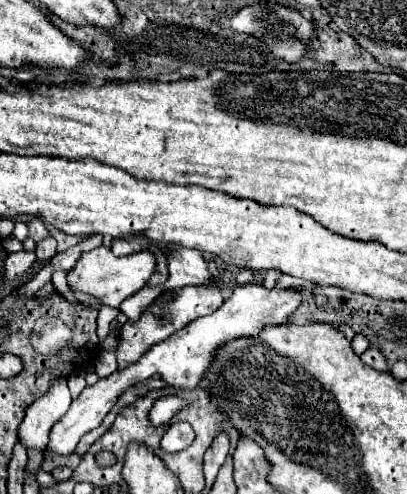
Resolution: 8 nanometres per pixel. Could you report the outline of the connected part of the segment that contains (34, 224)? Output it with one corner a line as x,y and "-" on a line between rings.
38,217
30,219
28,221
29,237
34,241
40,241
42,237
48,237
49,231
46,231
46,227
42,220

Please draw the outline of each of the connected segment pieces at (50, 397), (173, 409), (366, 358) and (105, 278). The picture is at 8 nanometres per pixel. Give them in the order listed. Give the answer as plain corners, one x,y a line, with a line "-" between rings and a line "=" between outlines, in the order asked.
60,375
58,379
54,379
50,389
26,409
18,433
24,447
36,447
44,451
48,445
48,433
52,425
68,411
70,403
72,403
72,395
66,387
66,377
=
168,395
168,397
162,397
160,401
156,401
156,405
152,407
150,411
150,421
152,425
162,425
162,423
168,423
184,405
188,405
184,399
176,397
176,395
=
370,346
370,349
366,353
362,353
362,361
378,371
388,371
388,365
386,365
386,357
382,355
382,351
378,347
=
96,247
88,253
84,253
76,267
72,271
68,271
68,285
70,289
78,289
80,293
88,293
94,295
96,299
102,301
102,305
110,305
110,307
118,307
126,297
134,295
136,291
140,291
150,275
156,269
156,257
150,249
132,253
132,255
124,255
124,257
116,257
108,247

